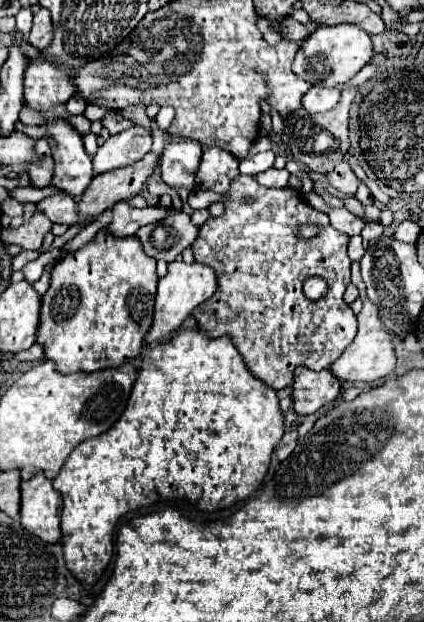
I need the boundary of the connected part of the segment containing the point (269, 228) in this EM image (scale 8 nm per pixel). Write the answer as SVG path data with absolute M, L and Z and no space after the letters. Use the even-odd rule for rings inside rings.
M240 175L232 181L232 187L226 195L228 199L224 203L224 215L210 217L200 227L198 239L192 243L194 259L214 269L220 291L216 289L208 301L198 305L192 311L192 317L198 321L200 329L208 331L210 337L232 337L250 373L262 379L262 383L270 385L274 391L280 391L292 387L292 373L300 365L312 371L328 369L356 335L356 315L342 301L344 289L350 283L350 259L346 253L348 235L334 229L326 213L310 207L306 201L302 201L302 195L290 187L266 189L258 185L254 177ZM242 197L254 197L254 201L246 203ZM304 223L318 225L322 229L320 235L310 241L300 239L298 227ZM314 275L322 277L328 285L328 293L318 301L308 299L302 291L304 281Z

